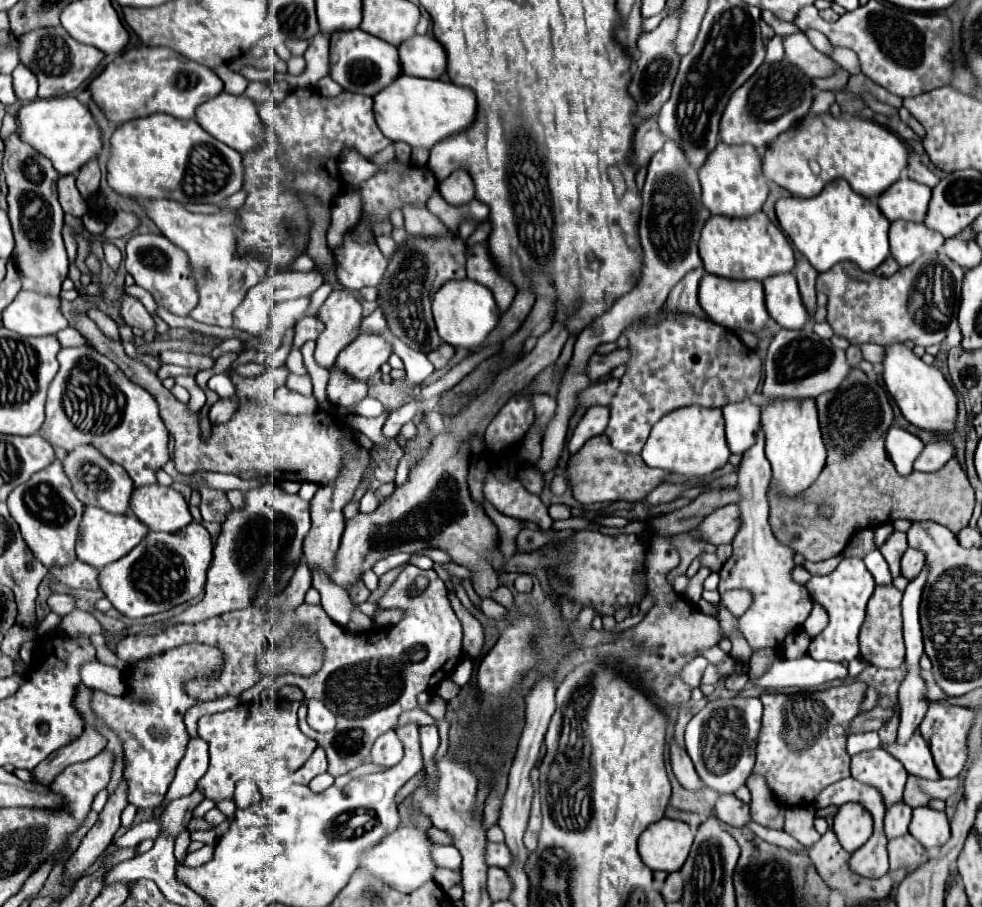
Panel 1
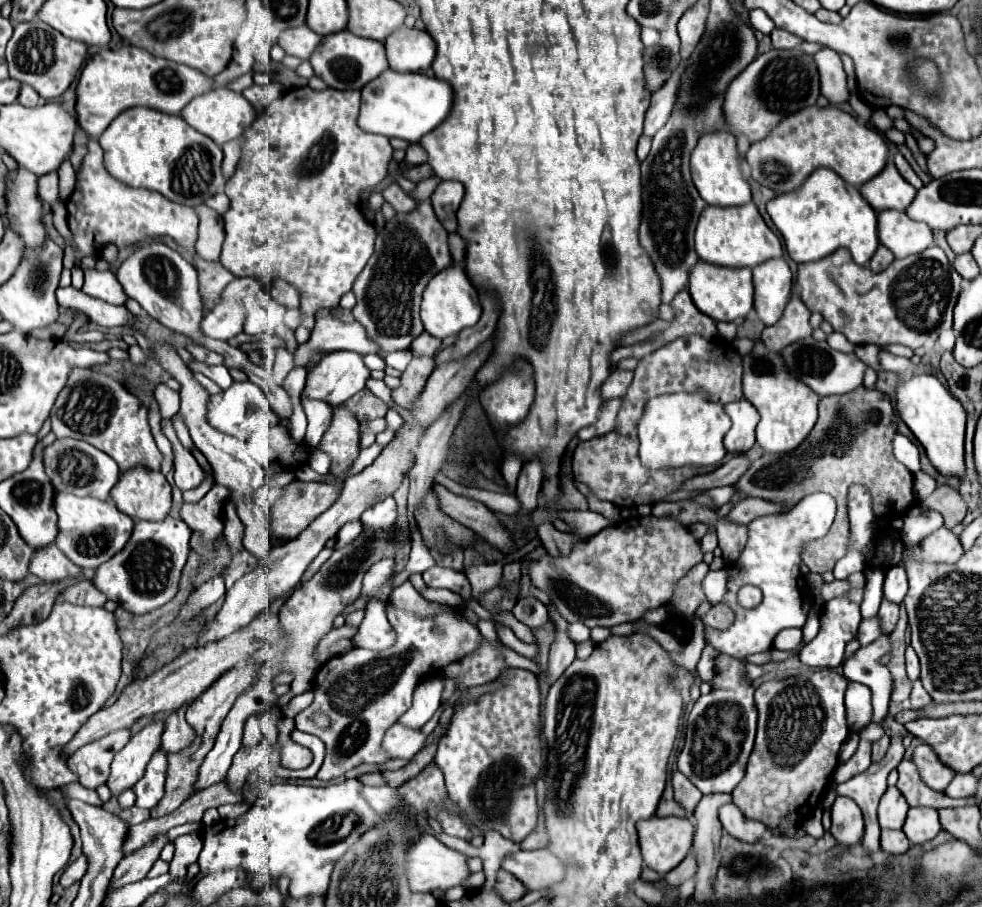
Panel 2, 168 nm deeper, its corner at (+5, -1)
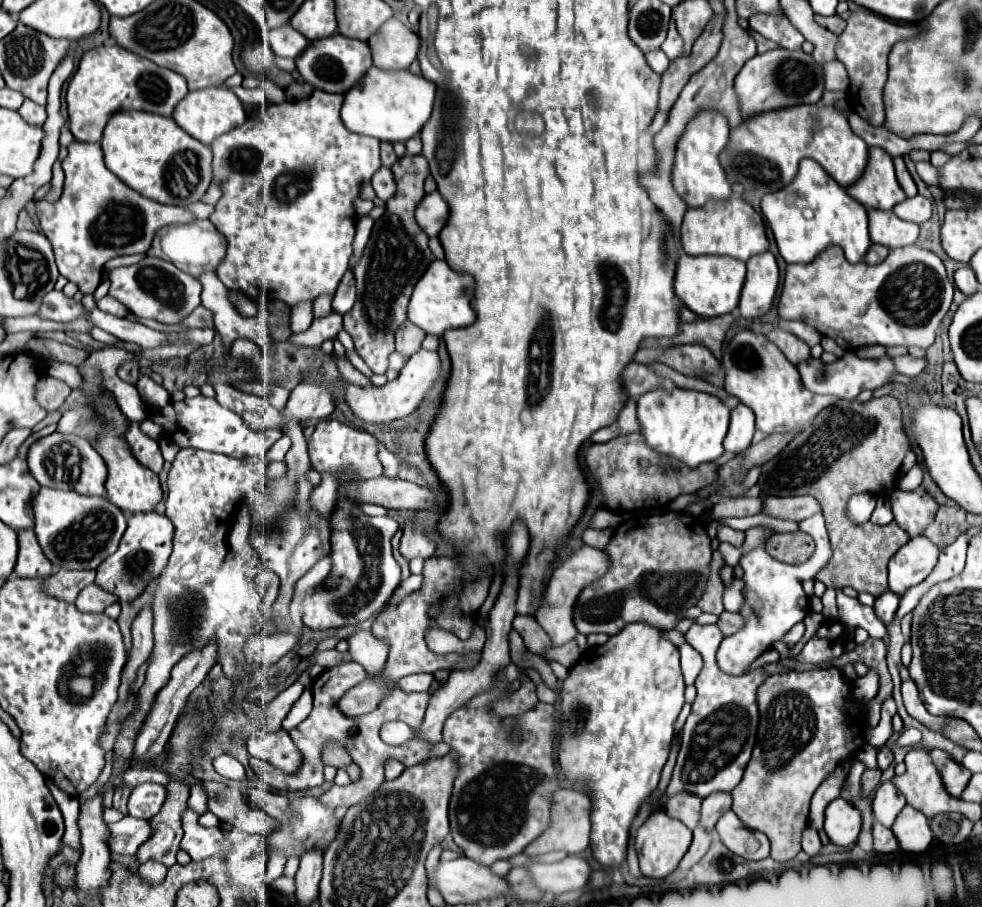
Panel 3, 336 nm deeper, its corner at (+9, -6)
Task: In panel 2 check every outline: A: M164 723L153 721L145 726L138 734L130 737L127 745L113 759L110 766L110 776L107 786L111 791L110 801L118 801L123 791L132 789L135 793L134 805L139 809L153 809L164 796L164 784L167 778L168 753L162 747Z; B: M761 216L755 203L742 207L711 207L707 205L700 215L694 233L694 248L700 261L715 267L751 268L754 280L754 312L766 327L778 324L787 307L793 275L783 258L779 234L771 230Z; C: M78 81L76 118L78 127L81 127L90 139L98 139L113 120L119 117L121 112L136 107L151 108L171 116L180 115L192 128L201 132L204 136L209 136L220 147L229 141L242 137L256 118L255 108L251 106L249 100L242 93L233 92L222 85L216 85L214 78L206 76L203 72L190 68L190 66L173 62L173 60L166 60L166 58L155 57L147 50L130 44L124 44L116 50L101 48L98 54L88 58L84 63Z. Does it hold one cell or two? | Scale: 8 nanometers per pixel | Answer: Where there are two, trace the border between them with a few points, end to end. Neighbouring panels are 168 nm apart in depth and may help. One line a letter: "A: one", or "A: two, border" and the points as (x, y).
A: two, border (161, 747), (152, 754), (144, 767), (144, 772), (132, 788)
B: two, border (782, 257), (768, 259), (752, 269)
C: two, border (215, 84), (208, 91), (199, 96), (197, 95), (180, 112), (180, 115)

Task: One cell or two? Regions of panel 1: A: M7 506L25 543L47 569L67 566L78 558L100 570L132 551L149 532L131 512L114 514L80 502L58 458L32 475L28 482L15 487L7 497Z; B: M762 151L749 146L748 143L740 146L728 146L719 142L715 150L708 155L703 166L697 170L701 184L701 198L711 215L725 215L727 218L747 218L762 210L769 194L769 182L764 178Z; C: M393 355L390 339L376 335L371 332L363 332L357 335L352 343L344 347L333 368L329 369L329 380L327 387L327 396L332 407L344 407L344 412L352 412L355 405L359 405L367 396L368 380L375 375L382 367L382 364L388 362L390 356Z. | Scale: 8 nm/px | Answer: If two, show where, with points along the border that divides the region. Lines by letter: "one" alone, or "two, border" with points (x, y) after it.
A: two, border (83, 504), (74, 546), (76, 557)
B: one
C: two, border (333, 368), (350, 376), (366, 382)

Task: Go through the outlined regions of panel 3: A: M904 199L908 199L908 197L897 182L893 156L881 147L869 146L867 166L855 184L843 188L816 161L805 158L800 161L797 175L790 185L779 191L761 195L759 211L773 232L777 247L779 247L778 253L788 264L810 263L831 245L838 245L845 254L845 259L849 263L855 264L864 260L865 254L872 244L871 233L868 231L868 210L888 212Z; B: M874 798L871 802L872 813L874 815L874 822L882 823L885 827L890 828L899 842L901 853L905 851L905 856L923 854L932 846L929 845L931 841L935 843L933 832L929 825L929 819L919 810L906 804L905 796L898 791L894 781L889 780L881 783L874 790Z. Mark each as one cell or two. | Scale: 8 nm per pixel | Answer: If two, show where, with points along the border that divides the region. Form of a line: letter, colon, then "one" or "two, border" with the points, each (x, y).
A: two, border (846, 188), (846, 191), (851, 196), (868, 209)
B: two, border (906, 804), (898, 812), (890, 827)

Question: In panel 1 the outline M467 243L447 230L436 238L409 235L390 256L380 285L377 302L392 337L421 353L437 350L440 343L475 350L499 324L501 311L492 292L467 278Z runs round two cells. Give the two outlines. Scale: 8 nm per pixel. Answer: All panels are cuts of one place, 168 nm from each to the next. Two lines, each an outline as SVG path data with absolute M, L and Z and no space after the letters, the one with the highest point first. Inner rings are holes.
M451 230L436 238L407 234L404 242L396 246L396 252L390 256L382 281L377 286L377 302L392 337L398 337L406 346L425 354L437 350L443 343L435 326L431 303L434 294L446 282L467 278L466 248L467 243Z
M468 278L451 279L440 287L433 296L431 310L440 339L454 348L463 347L469 351L478 349L487 340L488 334L498 326L501 316L488 287Z

